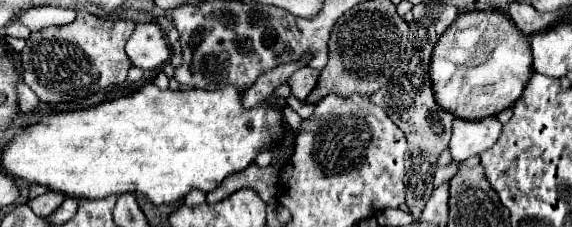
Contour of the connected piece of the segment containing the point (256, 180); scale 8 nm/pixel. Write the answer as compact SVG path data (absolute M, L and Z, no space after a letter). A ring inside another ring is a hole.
M256 163L248 165L244 171L236 173L236 175L228 175L228 179L224 179L224 183L220 187L216 187L214 191L208 193L208 203L218 203L222 199L226 199L228 195L236 193L238 189L250 187L254 189L262 201L270 203L276 197L276 183L278 183L278 169L276 167L258 167Z

